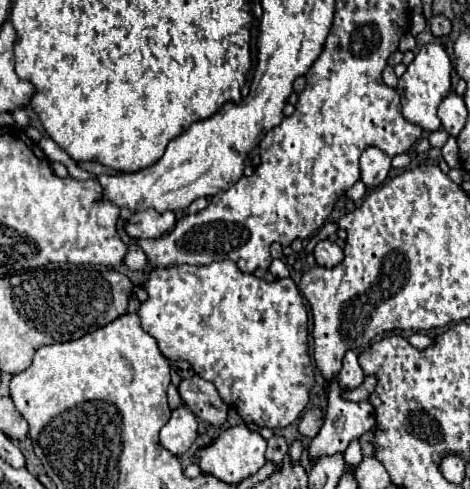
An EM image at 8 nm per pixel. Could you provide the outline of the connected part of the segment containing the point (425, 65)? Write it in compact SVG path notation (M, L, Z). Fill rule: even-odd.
M429 43L421 47L415 59L407 65L407 71L403 73L397 85L397 91L401 95L401 105L403 105L403 117L409 123L415 123L425 131L437 131L441 127L441 121L437 117L437 107L451 89L451 69L453 69L451 59L441 43Z

